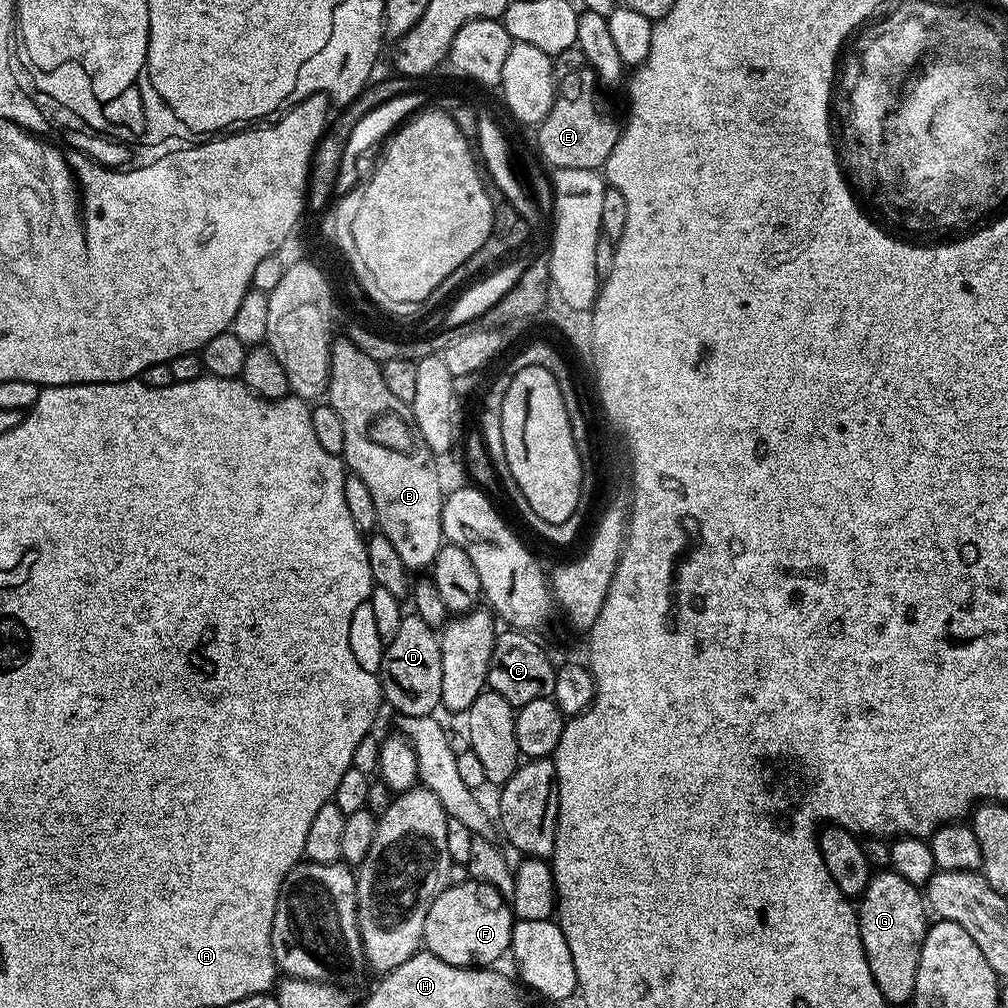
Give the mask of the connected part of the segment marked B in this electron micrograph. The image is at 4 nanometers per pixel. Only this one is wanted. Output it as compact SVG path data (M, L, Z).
M347 338L332 341L326 400L336 411L338 418L342 418L342 430L346 433L342 459L347 471L360 478L369 487L370 495L374 498L379 535L390 538L394 550L398 550L398 558L402 558L409 573L420 574L416 572L423 568L424 571L431 569L434 558L438 558L438 550L446 543L442 526L446 493L438 486L434 454L428 449L418 430L410 405L402 402L386 387L383 367L374 358L370 358L370 354L362 354L362 350L358 350L358 346L354 346L354 342Z

